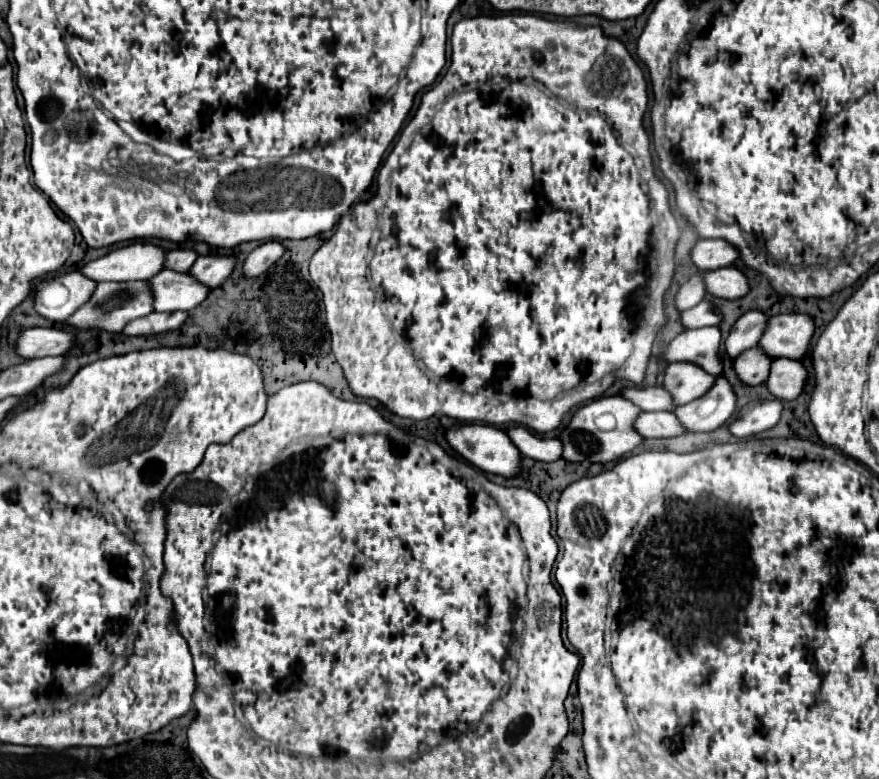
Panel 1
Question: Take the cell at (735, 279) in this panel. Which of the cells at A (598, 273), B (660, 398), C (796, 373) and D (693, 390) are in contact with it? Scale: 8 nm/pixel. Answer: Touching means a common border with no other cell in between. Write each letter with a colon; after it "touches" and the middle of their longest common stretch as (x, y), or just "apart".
A: apart
B: apart
C: apart
D: apart

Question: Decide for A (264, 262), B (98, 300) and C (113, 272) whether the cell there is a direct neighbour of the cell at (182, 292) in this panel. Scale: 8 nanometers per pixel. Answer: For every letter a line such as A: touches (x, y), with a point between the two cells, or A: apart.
A: apart
B: touches (151, 294)
C: touches (155, 275)

